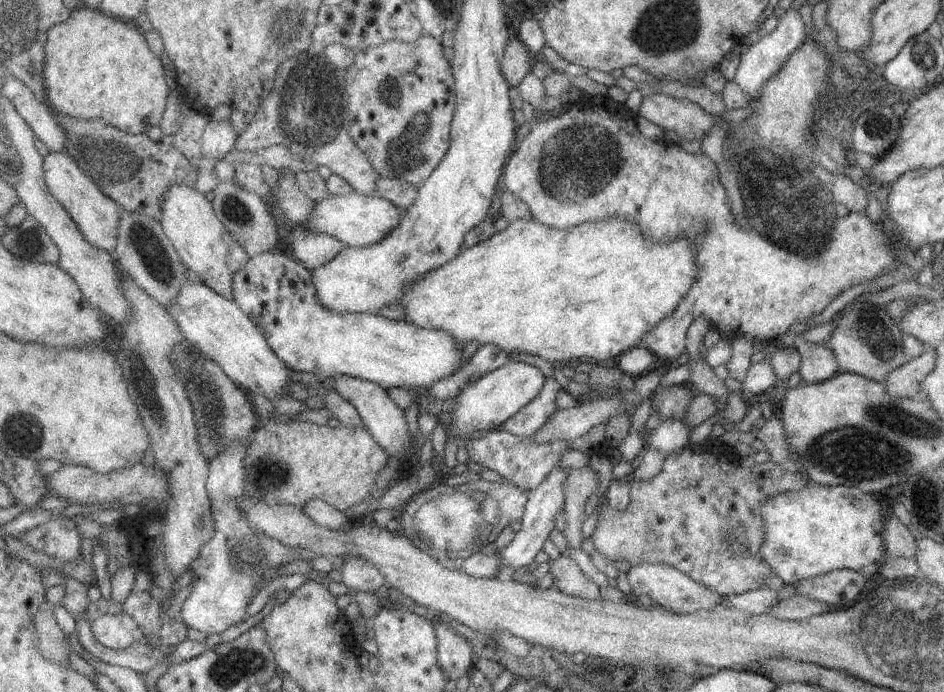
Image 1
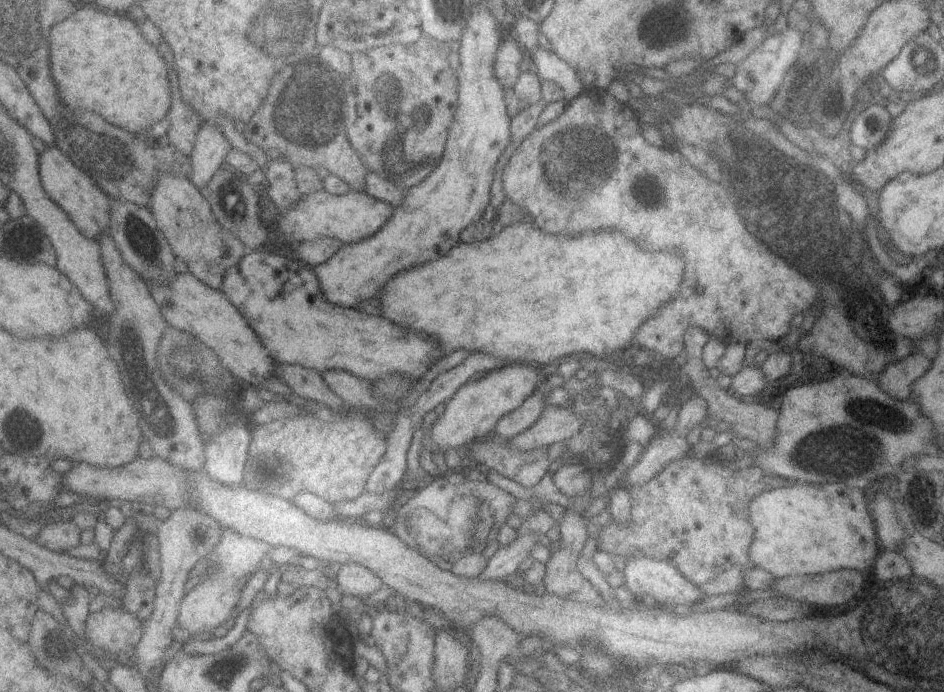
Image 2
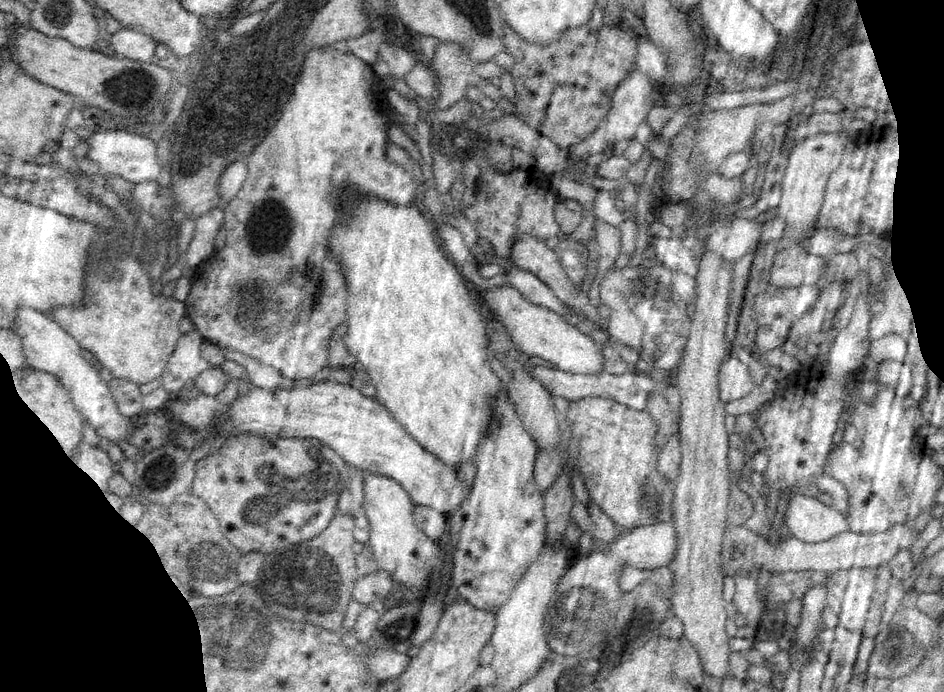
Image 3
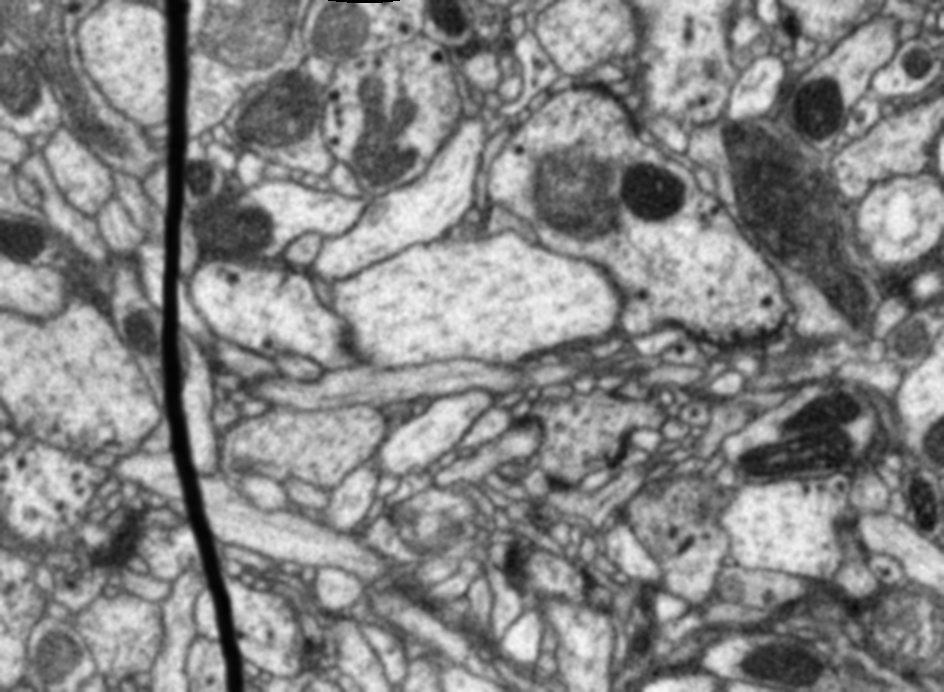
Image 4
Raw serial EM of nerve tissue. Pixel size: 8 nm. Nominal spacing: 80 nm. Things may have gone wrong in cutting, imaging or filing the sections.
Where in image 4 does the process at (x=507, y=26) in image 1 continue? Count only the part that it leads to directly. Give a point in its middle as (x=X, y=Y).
(x=423, y=212)

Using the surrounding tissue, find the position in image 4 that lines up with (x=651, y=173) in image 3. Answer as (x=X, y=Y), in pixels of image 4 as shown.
(x=571, y=572)

